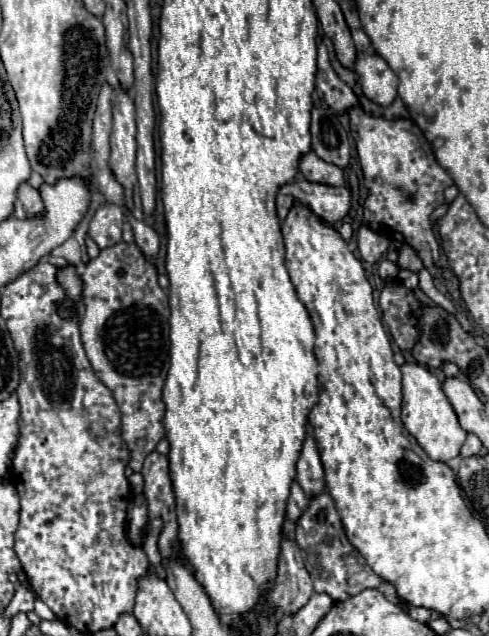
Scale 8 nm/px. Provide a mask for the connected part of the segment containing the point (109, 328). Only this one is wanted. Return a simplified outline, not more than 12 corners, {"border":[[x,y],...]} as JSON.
{"border":[[135,243],[87,263],[87,357],[129,467],[165,437],[169,299]]}

